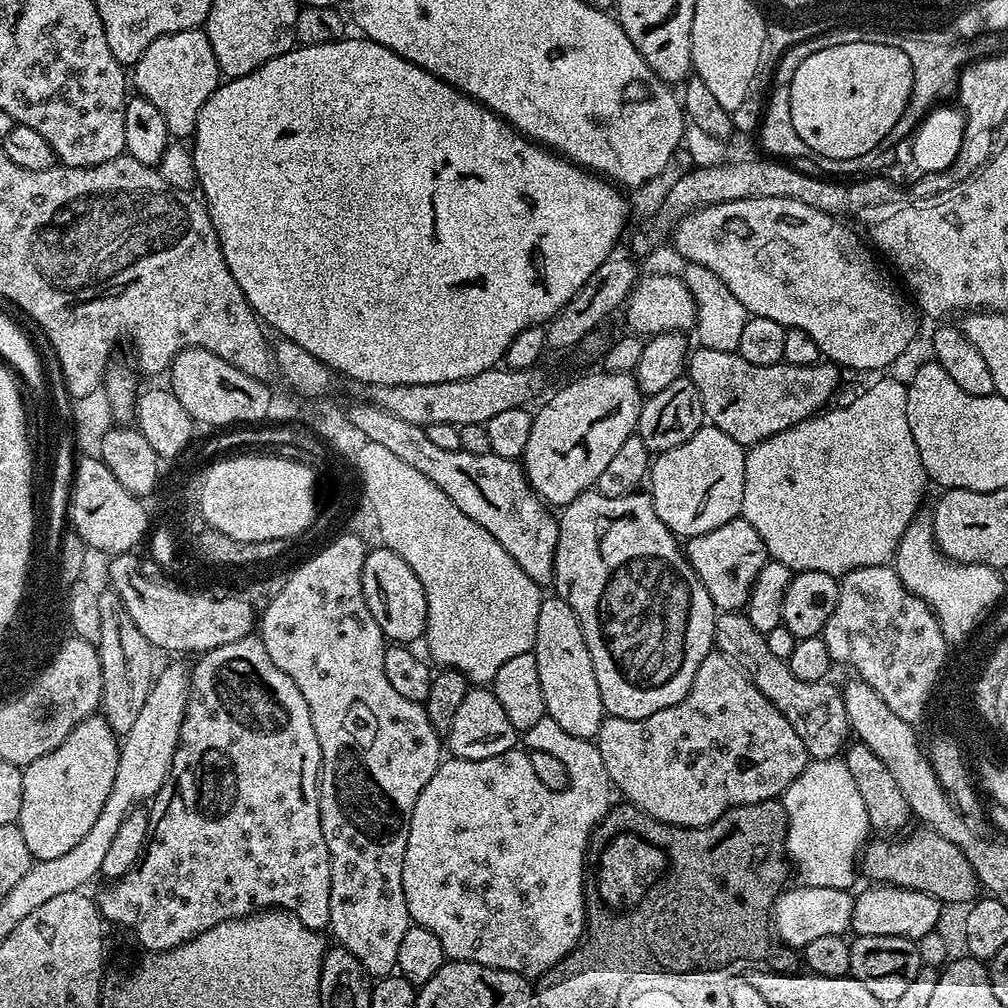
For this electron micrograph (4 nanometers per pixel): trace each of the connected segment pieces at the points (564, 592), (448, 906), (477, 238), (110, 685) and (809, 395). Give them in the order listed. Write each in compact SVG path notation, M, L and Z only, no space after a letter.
M589 490L563 505L561 512L552 567L554 592L574 610L582 626L605 713L637 720L682 702L702 658L713 651L718 609L684 555L681 541L658 518L651 495L640 490L622 498L606 498Z
M515 748L496 754L493 758L468 760L451 757L438 766L434 778L426 782L418 802L414 802L414 814L410 814L410 830L406 838L406 850L402 858L402 890L406 894L409 921L415 927L430 930L430 934L442 942L442 950L449 961L465 960L503 972L513 972L525 978L539 978L549 972L562 958L566 958L580 943L584 935L584 865L588 854L588 840L597 824L613 807L614 789L606 770L602 766L602 754L596 748L584 748L588 760L580 768L572 768L568 786L562 791L547 790L535 776L528 752Z
M341 38L329 44L305 44L297 46L291 52L282 54L270 62L263 64L258 70L254 70L245 76L237 76L221 83L220 87L210 94L206 106L198 114L198 122L194 133L194 141L191 145L194 166L196 167L196 183L202 193L202 199L208 209L214 230L218 234L218 242L222 250L222 258L226 258L226 266L230 266L230 274L234 274L234 282L242 290L246 302L256 312L257 317L269 329L273 328L283 339L294 342L306 350L306 354L314 354L318 362L322 362L326 367L331 368L333 373L349 376L352 380L357 380L360 384L375 386L378 384L433 384L434 382L450 382L451 380L461 380L470 378L474 374L482 374L487 368L497 367L503 361L506 354L506 346L514 342L517 334L522 334L530 326L540 326L551 320L558 310L566 302L570 302L572 295L578 291L606 262L609 256L617 251L616 242L624 232L624 223L628 220L628 200L623 196L625 193L613 181L597 176L586 168L580 168L570 160L565 160L563 156L539 145L533 144L527 136L520 135L512 125L507 124L500 116L496 116L489 108L465 96L459 92L454 85L448 84L445 80L439 80L434 74L422 70L414 62L394 54L394 50L386 50L386 46L376 44L372 40L355 38L348 40Z
M101 591L98 607L102 618L101 637L95 644L102 666L100 708L105 722L112 727L113 732L123 734L130 730L130 726L134 726L142 706L146 706L158 663L152 657L152 643L148 641L146 634L142 634L142 630L138 630L138 626L134 626L134 618L126 614L126 606L116 592Z
M697 347L688 357L687 379L694 382L698 398L702 398L702 410L707 423L713 424L722 434L730 434L734 442L751 446L794 426L803 420L810 420L821 410L829 407L832 395L840 384L841 369L831 362L821 362L810 366L793 364L751 364L740 356L739 351L710 350Z

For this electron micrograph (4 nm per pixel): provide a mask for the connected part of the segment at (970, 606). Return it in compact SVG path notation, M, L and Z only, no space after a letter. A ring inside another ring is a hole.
M918 514L906 526L900 545L896 547L894 567L898 578L916 596L921 596L938 618L944 636L960 636L960 628L974 628L1000 600L1006 582L1000 573L981 564L957 564L930 546L932 522L927 515Z

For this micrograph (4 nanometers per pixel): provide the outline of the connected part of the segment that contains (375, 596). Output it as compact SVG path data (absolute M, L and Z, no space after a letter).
M383 546L369 551L362 562L362 594L366 598L366 606L370 606L370 614L374 614L374 622L382 630L389 641L405 646L411 645L411 640L419 641L424 635L426 626L426 594L422 590L422 582L418 582L418 574L410 570L394 550Z

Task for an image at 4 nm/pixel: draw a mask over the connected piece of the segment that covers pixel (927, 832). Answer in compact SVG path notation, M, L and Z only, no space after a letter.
M930 827L914 828L899 838L876 838L876 841L873 839L865 843L862 849L863 875L865 872L869 881L878 884L892 884L895 888L909 888L922 894L930 894L941 905L971 905L977 899L981 887L966 854L962 854L960 847L950 842L950 838L942 838L942 834Z

